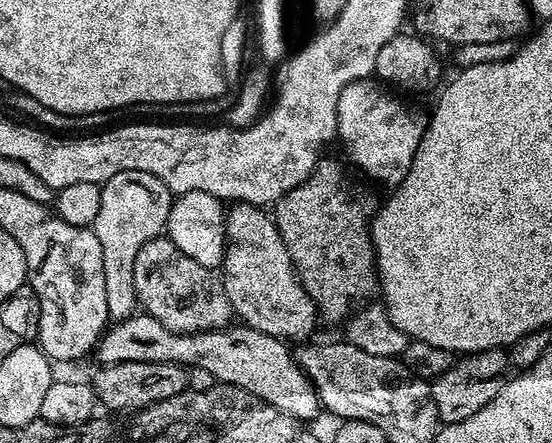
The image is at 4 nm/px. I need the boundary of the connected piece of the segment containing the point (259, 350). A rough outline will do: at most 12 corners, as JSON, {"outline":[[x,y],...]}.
{"outline":[[137,313],[101,364],[201,367],[297,421],[320,395],[289,344],[253,327],[178,335]]}

